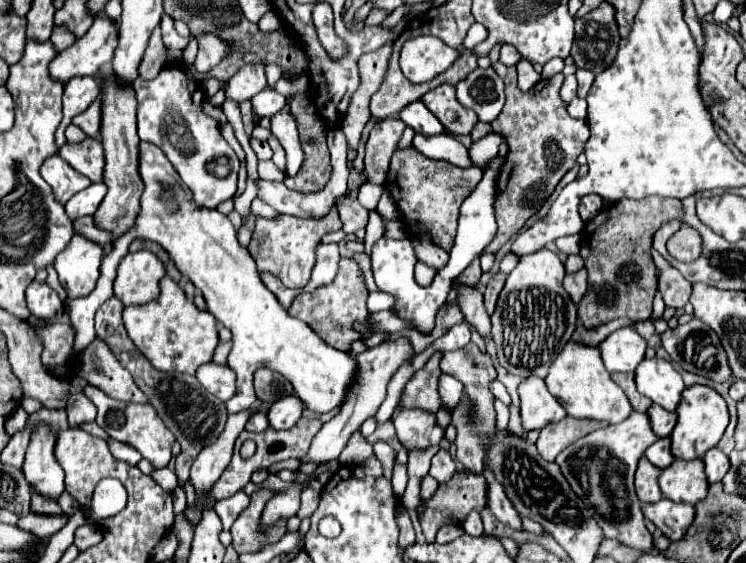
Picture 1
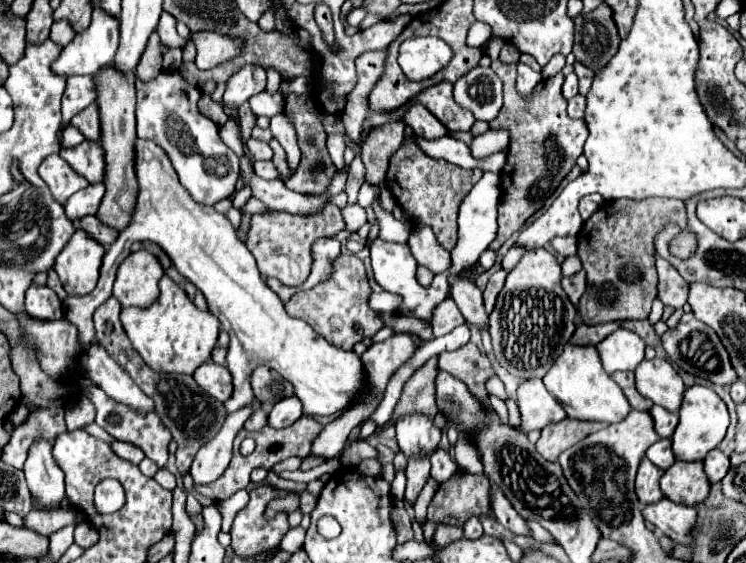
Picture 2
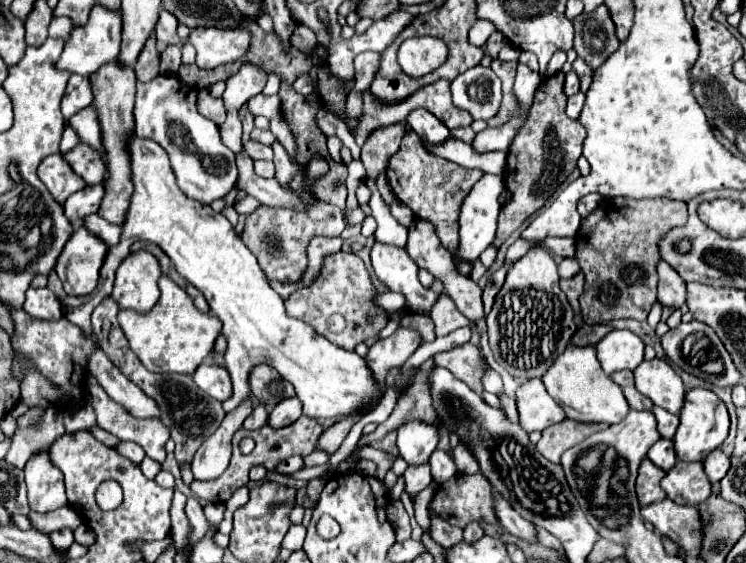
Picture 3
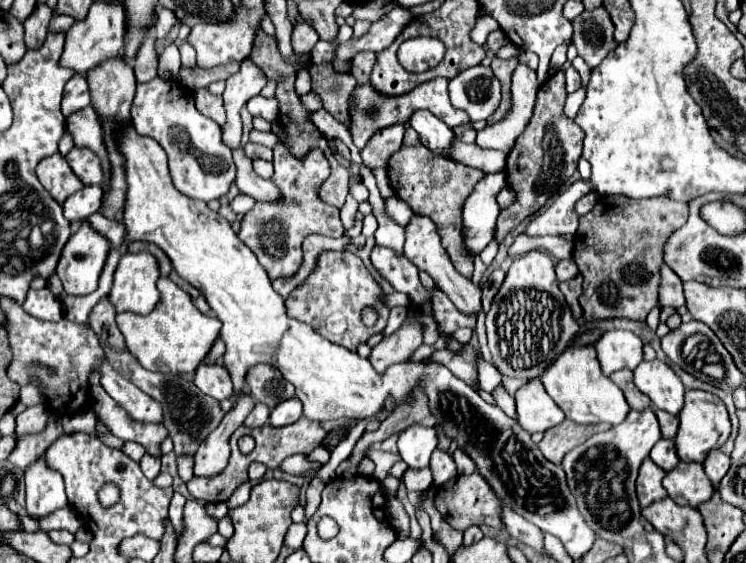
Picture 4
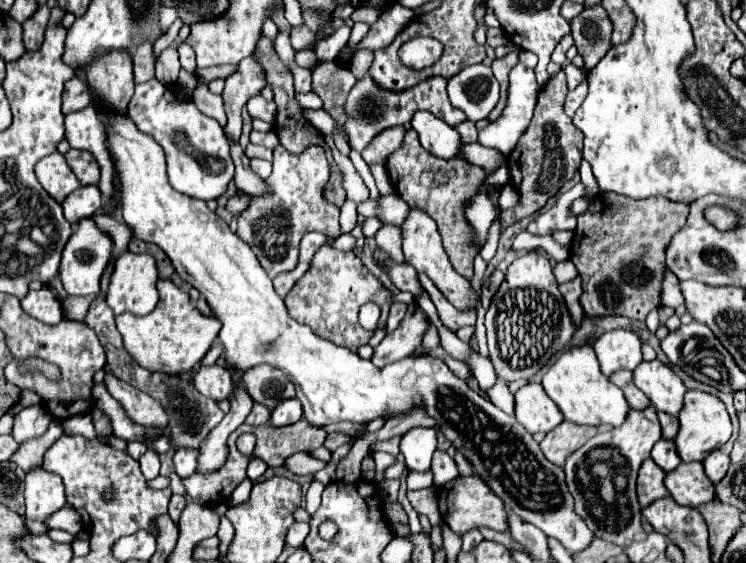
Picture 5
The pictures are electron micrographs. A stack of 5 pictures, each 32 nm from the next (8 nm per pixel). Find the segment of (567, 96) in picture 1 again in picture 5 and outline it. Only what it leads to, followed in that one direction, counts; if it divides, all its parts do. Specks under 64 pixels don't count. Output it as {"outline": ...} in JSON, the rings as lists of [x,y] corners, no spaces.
{"outline":[[[568,64],[568,66],[564,68],[564,72],[566,72],[566,78],[568,78],[568,88],[570,88],[570,90],[576,88],[576,84],[580,84],[580,80],[584,80],[582,70],[580,70],[578,66],[574,66],[574,64]]]}

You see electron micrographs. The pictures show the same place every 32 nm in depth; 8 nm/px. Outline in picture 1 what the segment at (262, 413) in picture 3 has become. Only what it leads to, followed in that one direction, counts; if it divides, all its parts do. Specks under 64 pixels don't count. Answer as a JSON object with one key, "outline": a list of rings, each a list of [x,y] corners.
{"outline":[[[258,410],[258,412],[254,412],[254,414],[250,416],[250,420],[246,422],[246,430],[248,430],[248,432],[262,432],[264,428],[268,428],[268,420],[266,420],[266,414],[264,414],[262,410]]]}

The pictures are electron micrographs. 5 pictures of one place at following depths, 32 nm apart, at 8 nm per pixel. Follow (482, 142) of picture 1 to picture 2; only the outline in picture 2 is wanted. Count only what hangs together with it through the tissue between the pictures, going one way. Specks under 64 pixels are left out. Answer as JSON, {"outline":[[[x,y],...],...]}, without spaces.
{"outline":[[[500,128],[500,130],[486,130],[484,134],[478,134],[474,138],[474,142],[470,144],[472,154],[474,156],[488,156],[492,152],[500,152],[506,150],[510,144],[510,136],[508,136],[508,128]]]}

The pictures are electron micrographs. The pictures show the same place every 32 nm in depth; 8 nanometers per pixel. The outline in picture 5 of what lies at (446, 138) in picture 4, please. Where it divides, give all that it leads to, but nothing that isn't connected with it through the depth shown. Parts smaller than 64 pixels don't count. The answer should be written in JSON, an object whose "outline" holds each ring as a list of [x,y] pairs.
{"outline":[[[416,112],[412,118],[412,128],[420,136],[420,144],[438,158],[456,158],[462,146],[460,132],[436,118],[432,112]]]}

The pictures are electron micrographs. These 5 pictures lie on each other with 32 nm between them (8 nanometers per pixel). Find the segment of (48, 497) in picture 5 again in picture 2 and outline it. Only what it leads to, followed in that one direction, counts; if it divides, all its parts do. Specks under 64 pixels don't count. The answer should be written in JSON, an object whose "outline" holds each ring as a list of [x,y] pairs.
{"outline":[[[38,442],[28,454],[28,460],[22,470],[26,474],[32,502],[36,502],[40,510],[58,508],[62,504],[62,500],[66,498],[64,472],[52,460],[50,442]]]}

